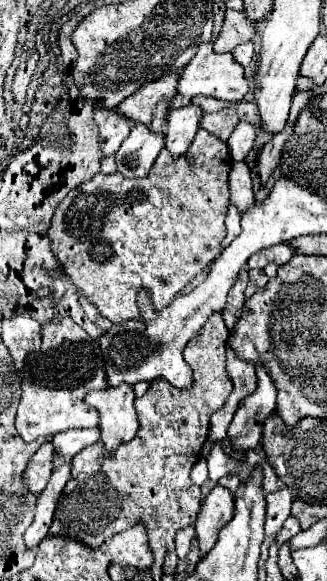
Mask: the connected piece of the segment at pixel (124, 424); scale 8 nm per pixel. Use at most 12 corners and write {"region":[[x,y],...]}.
{"region":[[131,384],[91,390],[107,452],[135,438],[139,416]]}

